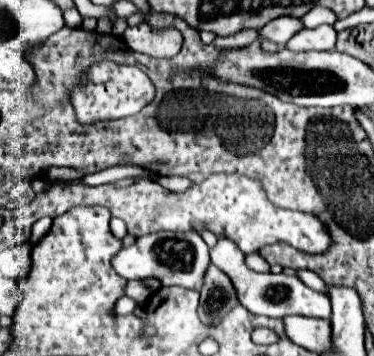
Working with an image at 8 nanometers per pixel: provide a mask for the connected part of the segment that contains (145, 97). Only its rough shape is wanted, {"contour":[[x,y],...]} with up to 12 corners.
{"contour":[[105,60],[73,90],[79,122],[137,114],[153,100],[139,68]]}

